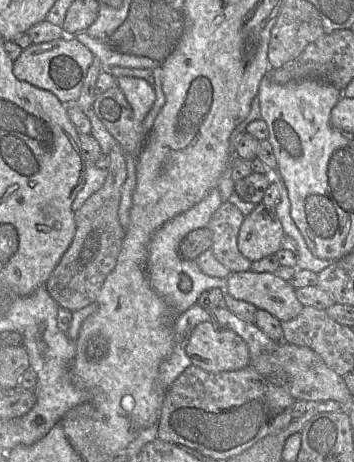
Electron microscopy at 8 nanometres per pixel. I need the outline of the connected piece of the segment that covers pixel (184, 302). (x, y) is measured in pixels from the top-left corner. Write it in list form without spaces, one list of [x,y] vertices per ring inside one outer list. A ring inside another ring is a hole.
[[[218,188],[212,189],[202,201],[190,209],[176,215],[164,223],[153,234],[148,245],[148,258],[151,257],[149,264],[149,283],[153,290],[165,301],[172,316],[185,312],[189,307],[196,304],[200,295],[211,288],[218,287],[225,290],[227,278],[217,278],[204,274],[198,267],[195,260],[184,260],[178,255],[180,241],[191,231],[207,227],[213,213],[221,206],[222,199]],[[181,274],[188,275],[192,280],[192,289],[183,292],[179,289],[178,283]]]

